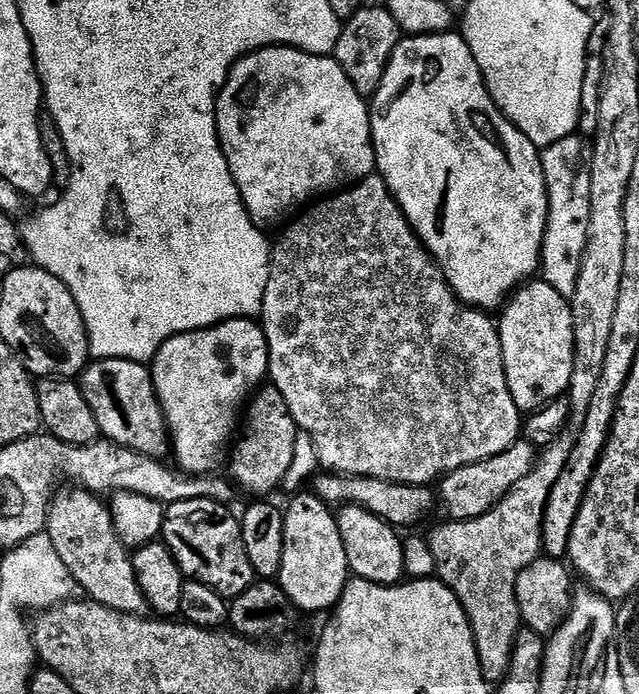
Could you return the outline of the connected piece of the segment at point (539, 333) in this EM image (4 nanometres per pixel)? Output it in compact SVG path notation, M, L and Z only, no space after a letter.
M542 278L525 282L508 297L498 316L498 331L502 342L502 362L506 382L514 404L522 414L536 412L551 400L559 400L570 386L570 374L574 374L574 318L569 297L558 294Z

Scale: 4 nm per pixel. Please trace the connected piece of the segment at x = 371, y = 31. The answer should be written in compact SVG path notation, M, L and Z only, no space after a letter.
M365 6L354 13L351 18L343 21L334 58L338 66L342 66L346 78L350 78L354 90L360 96L371 98L376 95L378 86L382 86L382 78L390 66L394 50L400 44L401 39L400 27L384 6L380 8Z

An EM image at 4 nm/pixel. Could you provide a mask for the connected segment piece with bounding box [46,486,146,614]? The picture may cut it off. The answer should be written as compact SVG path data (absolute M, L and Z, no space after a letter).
M68 486L65 489L65 492L63 490L57 491L48 505L46 531L50 542L54 542L54 550L58 550L58 558L62 558L66 570L70 570L70 574L76 580L79 591L91 603L101 604L115 612L143 613L146 608L144 595L136 582L129 549L125 547L125 544L116 533L111 511L109 511L105 503L104 505L99 504L96 501L99 499L91 492L85 492L75 486Z

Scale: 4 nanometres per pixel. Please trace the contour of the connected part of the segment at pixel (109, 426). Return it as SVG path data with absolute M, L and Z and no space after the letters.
M97 360L85 367L78 380L94 418L98 418L100 435L114 444L121 444L144 456L164 458L170 452L168 424L156 398L152 373L133 360Z

